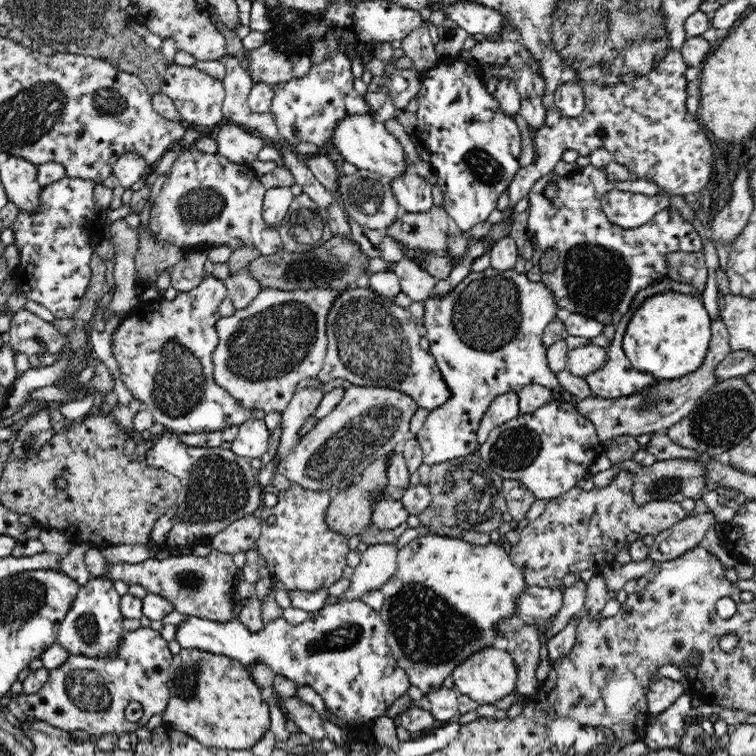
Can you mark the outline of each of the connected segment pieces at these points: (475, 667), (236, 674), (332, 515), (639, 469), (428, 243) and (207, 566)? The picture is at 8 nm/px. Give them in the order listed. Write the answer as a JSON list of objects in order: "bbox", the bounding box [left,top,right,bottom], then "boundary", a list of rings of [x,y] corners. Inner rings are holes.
[{"bbox":[452,646,517,704],"boundary":[[[486,646],[452,670],[454,688],[458,693],[469,696],[479,704],[494,704],[502,696],[515,691],[517,671],[514,669],[514,663],[508,651]]]},{"bbox":[162,649,270,748],"boundary":[[[180,649],[171,665],[170,700],[162,710],[165,725],[195,738],[208,748],[252,748],[270,728],[266,694],[235,659],[200,649]]]},{"bbox":[325,457,389,537],"boundary":[[[386,457],[376,460],[374,464],[370,464],[362,471],[359,479],[356,479],[348,488],[330,498],[330,504],[328,504],[325,513],[325,524],[329,530],[351,537],[360,534],[369,525],[373,525],[371,520],[373,516],[372,498],[386,484],[389,484],[386,476],[386,467],[388,467]]]},{"bbox":[616,456,714,506],"boundary":[[[699,456],[698,459],[669,459],[664,461],[651,462],[650,464],[640,464],[629,459],[616,465],[621,470],[631,470],[635,472],[635,483],[632,489],[633,499],[640,506],[652,500],[663,500],[680,503],[685,498],[692,498],[696,501],[708,491],[711,486],[711,478],[707,474],[707,467],[710,462],[714,462],[714,457]]]},{"bbox":[387,204,453,254],"boundary":[[[432,204],[430,210],[424,212],[405,212],[387,228],[388,236],[397,240],[406,247],[410,254],[416,254],[422,250],[434,250],[447,253],[448,235],[453,230],[453,220],[443,206]]]},{"bbox":[105,548,242,623],"boundary":[[[212,548],[208,556],[198,556],[194,552],[186,555],[180,553],[177,556],[166,553],[155,558],[144,560],[144,562],[138,562],[138,564],[128,564],[126,562],[112,563],[112,561],[107,561],[110,569],[105,577],[111,579],[113,582],[122,580],[122,582],[126,582],[128,585],[139,584],[146,592],[158,594],[170,601],[174,609],[184,616],[194,616],[218,623],[240,621],[239,614],[234,611],[233,606],[236,603],[236,598],[238,598],[238,576],[242,573],[242,569],[234,564],[232,555]]]}]

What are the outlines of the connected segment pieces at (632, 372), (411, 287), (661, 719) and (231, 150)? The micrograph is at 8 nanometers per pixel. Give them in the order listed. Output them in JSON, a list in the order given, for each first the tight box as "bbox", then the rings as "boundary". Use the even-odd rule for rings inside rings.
[{"bbox":[580,294,657,399],"boundary":[[[635,294],[626,314],[622,314],[620,322],[616,324],[616,332],[608,346],[607,360],[602,368],[594,370],[586,377],[580,377],[583,378],[583,382],[588,384],[592,397],[606,399],[626,397],[657,382],[651,375],[632,367],[622,348],[622,338],[626,326],[638,302],[638,300],[635,300],[636,298]]]},{"bbox":[394,256,437,302],"boundary":[[[412,256],[395,263],[394,271],[398,275],[401,291],[414,302],[422,302],[433,294],[437,280]]]},{"bbox":[642,693,691,751],"boundary":[[[684,693],[679,696],[664,712],[657,715],[654,724],[647,726],[642,742],[652,751],[677,748],[687,732],[686,719],[691,708],[690,695]]]},{"bbox":[215,123,266,164],"boundary":[[[236,123],[222,125],[215,140],[217,153],[238,164],[250,164],[266,145],[263,137],[248,133]]]}]

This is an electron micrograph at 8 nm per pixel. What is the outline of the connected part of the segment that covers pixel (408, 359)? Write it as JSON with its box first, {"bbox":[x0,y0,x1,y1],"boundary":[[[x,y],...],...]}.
{"bbox":[317,285,451,411],"boundary":[[[349,285],[334,298],[328,314],[326,314],[327,352],[322,370],[317,375],[323,384],[330,380],[342,379],[353,386],[372,386],[373,388],[390,388],[408,394],[417,406],[428,411],[444,405],[451,393],[436,361],[429,351],[421,345],[424,342],[418,333],[421,320],[414,317],[408,308],[398,306],[392,298],[386,298],[373,292],[369,286]]]}

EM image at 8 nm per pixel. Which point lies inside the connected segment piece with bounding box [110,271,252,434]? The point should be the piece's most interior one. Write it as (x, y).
(164, 353)

